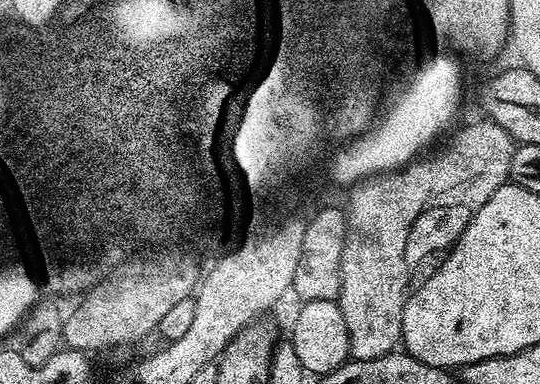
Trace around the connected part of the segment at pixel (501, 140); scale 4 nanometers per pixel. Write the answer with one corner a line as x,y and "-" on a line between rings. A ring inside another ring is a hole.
489,120
481,121
470,122
463,130
454,130
442,142
447,141
439,150
434,148
429,151
430,158
419,156
393,173
369,177
349,191
350,206
345,207
346,239
342,253
342,286
336,301
340,312
344,314
344,324
348,324
350,352
355,359
379,358
391,353
401,343
402,313
411,289
410,277
413,276
414,269
421,262
428,261
437,250
445,251
453,246
464,228
468,228
472,216
476,216
476,212
480,212
480,208
488,204
492,192
507,185
516,143
508,131
500,128
500,124

